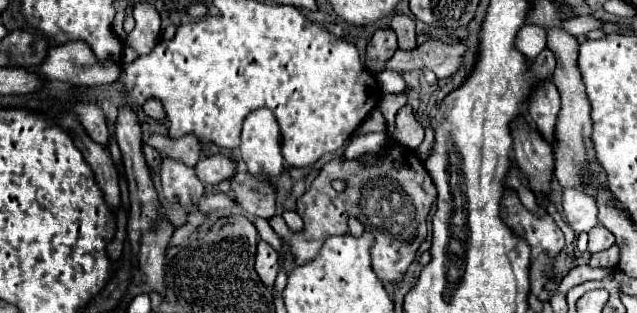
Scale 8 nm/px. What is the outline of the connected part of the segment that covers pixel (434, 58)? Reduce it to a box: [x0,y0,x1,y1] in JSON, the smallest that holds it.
[384,39,466,79]

